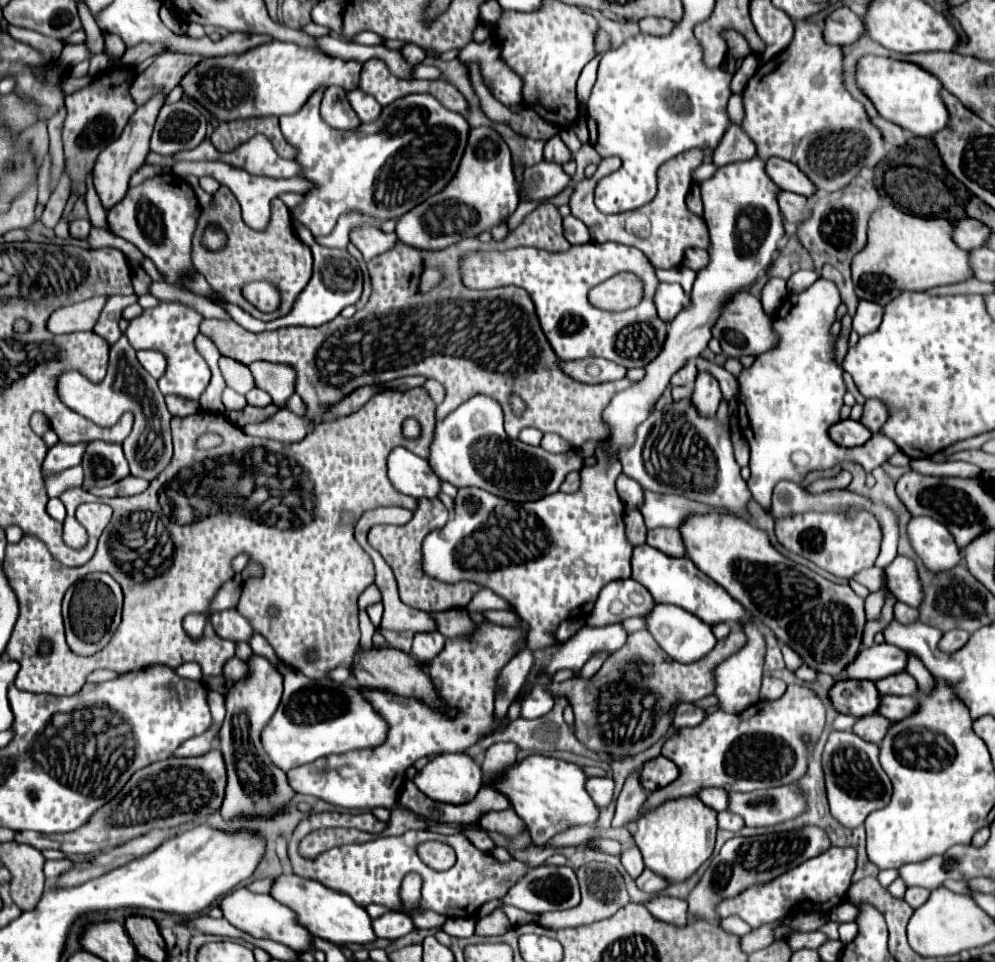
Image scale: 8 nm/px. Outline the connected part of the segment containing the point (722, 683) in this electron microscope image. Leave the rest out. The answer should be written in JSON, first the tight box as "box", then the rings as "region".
{"box":[713,622,765,714],"region":[[[745,622],[745,626],[741,626],[747,642],[741,650],[737,650],[737,654],[731,654],[725,662],[717,664],[717,668],[713,670],[715,674],[715,696],[719,700],[719,708],[725,710],[727,714],[737,714],[741,710],[747,710],[749,706],[753,706],[759,700],[759,688],[761,688],[761,678],[763,678],[763,662],[765,662],[765,638],[755,622]]]}

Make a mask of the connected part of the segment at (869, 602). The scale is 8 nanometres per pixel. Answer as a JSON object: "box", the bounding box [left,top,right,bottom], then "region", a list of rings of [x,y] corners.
{"box":[865,592,885,620],"region":[[[875,592],[875,594],[869,594],[869,596],[867,596],[867,600],[865,600],[867,620],[877,620],[877,618],[881,618],[883,602],[885,602],[885,594],[883,594],[883,592]]]}

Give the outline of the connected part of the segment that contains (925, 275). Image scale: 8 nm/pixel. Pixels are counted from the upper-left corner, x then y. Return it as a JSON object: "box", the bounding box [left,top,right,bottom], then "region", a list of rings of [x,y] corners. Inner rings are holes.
{"box":[851,206,971,306],"region":[[[895,206],[877,208],[869,218],[867,246],[851,262],[855,294],[885,306],[905,290],[923,292],[971,278],[967,252],[953,242],[951,230],[953,226],[943,218],[919,218]]]}

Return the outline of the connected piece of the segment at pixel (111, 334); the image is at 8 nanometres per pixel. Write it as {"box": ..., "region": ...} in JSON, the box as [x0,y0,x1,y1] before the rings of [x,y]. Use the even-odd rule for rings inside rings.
{"box":[95,296,139,344],"region":[[[111,296],[99,316],[99,322],[95,326],[95,334],[99,334],[101,338],[105,338],[109,344],[115,344],[119,340],[119,336],[123,334],[119,330],[119,320],[121,320],[121,312],[125,306],[135,304],[139,298],[133,296]]]}

